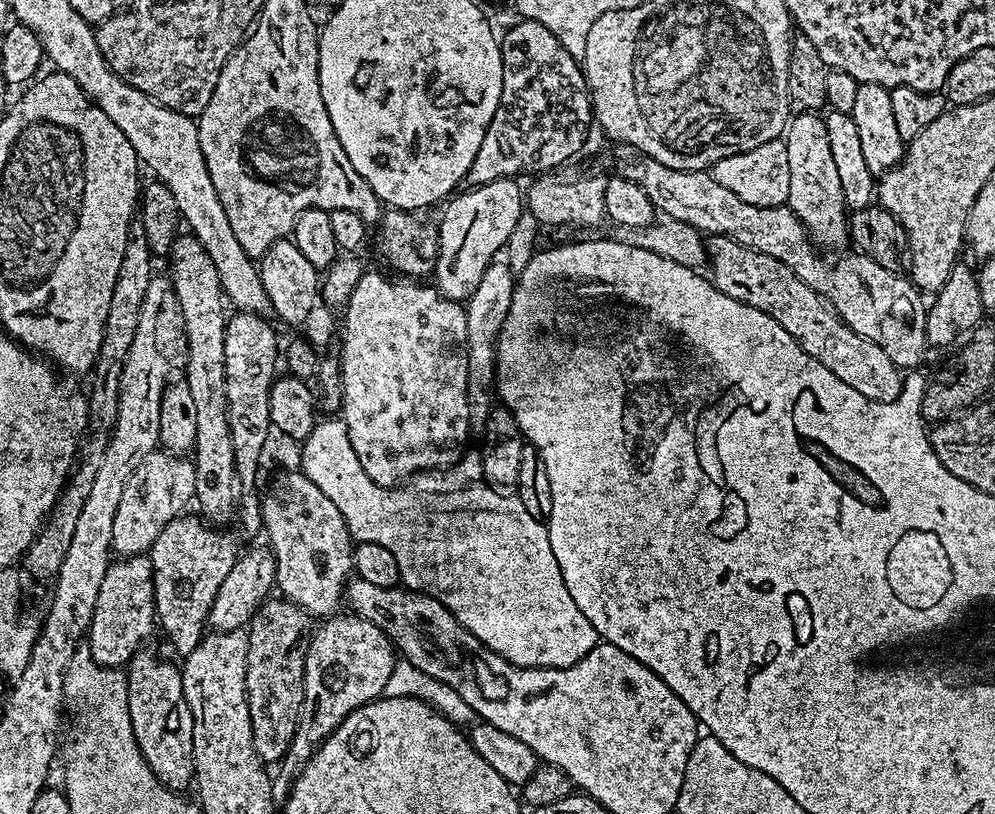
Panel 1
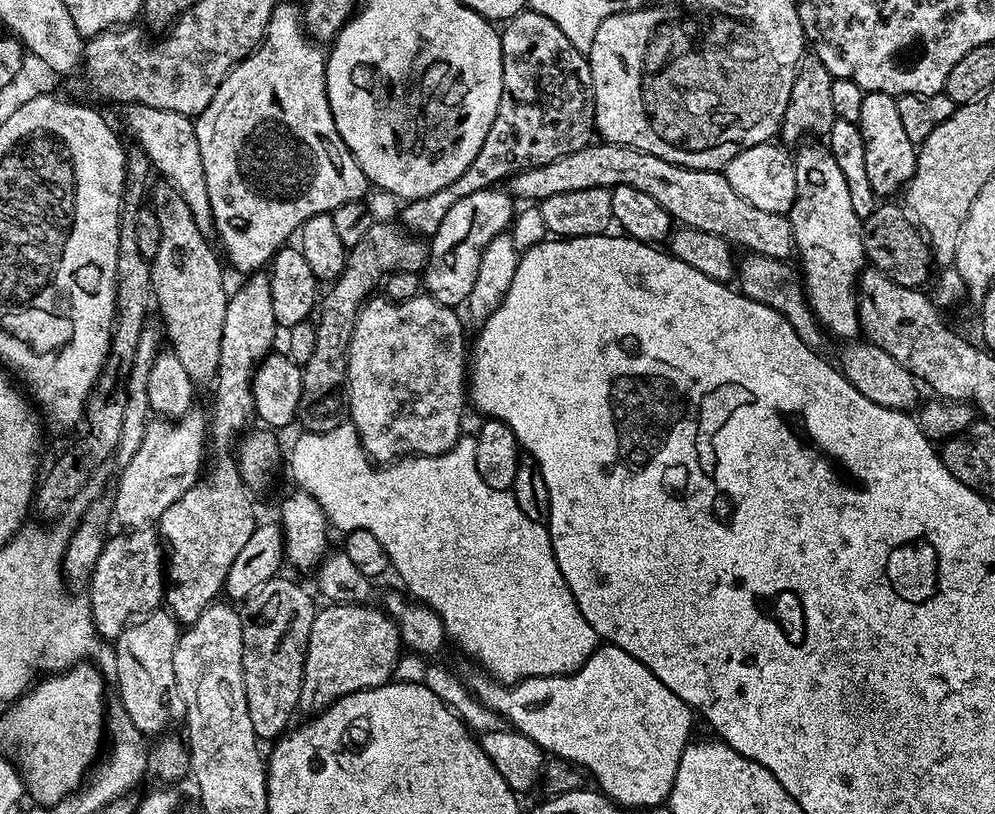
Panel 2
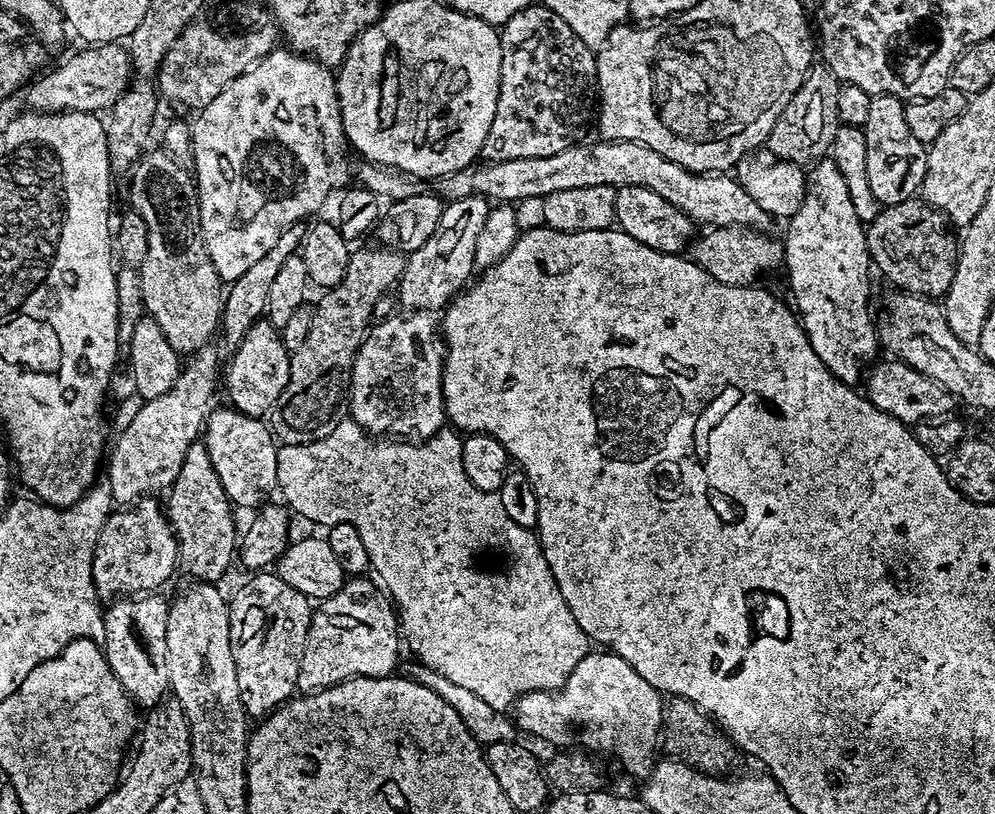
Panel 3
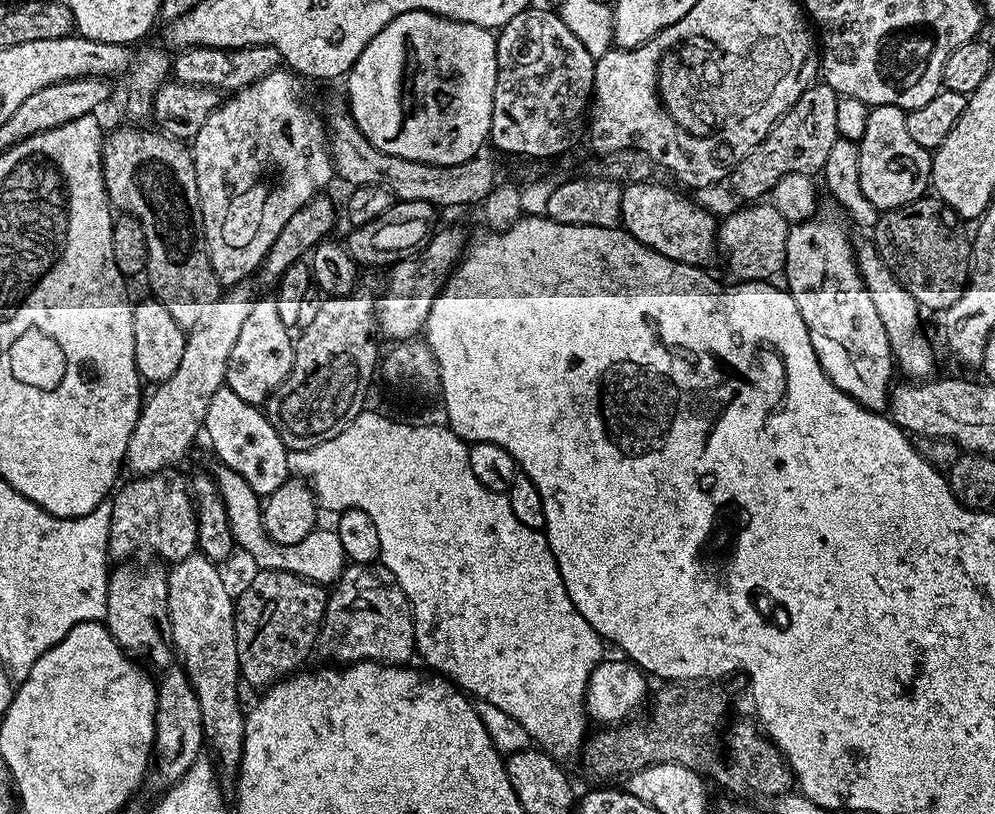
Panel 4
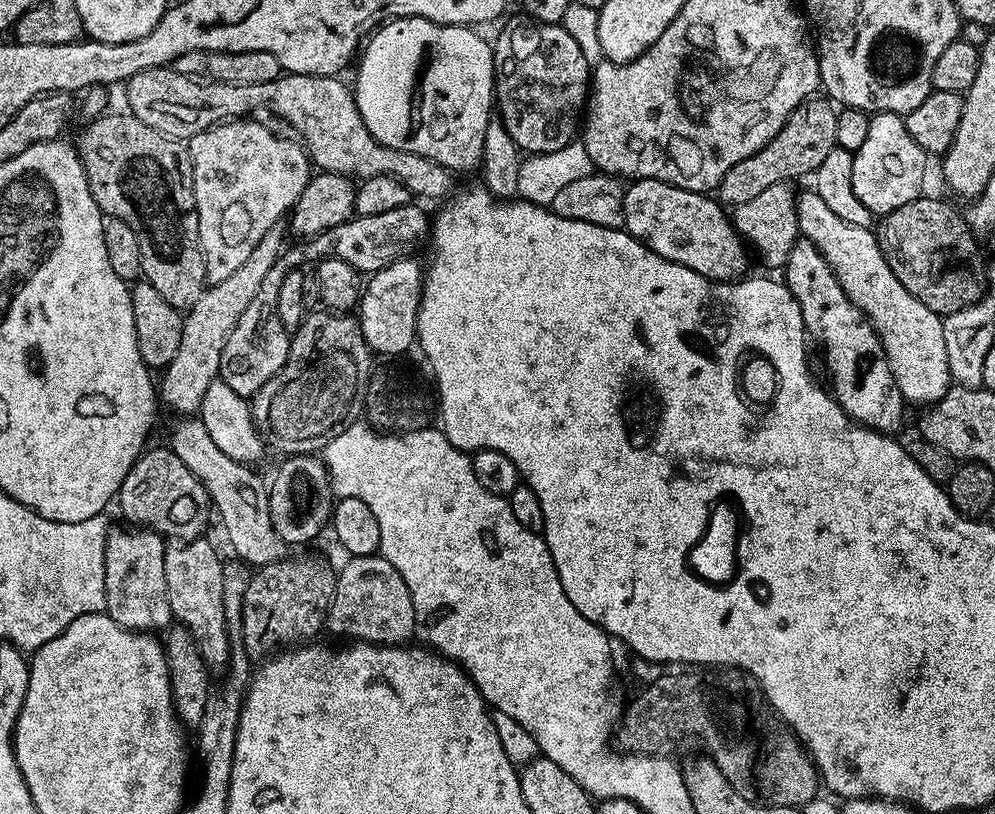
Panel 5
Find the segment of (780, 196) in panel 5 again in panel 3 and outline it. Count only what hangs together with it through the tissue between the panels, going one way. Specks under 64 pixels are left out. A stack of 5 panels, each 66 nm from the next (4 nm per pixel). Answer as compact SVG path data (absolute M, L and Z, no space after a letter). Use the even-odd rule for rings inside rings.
M708 228L705 236L697 235L690 248L691 259L706 270L710 278L726 286L746 288L757 283L759 276L779 269L784 262L784 245L764 230L755 228Z

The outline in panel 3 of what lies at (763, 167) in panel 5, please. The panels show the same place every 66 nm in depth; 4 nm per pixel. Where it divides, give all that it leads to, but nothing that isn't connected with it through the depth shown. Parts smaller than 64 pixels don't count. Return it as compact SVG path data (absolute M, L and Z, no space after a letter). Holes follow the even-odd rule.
M816 66L809 71L802 86L798 86L790 102L786 102L782 114L778 114L778 122L774 122L774 130L768 135L766 148L773 152L777 161L808 166L831 149L838 127L837 87L836 77L827 68Z

